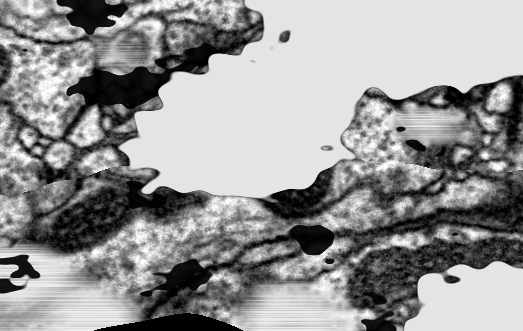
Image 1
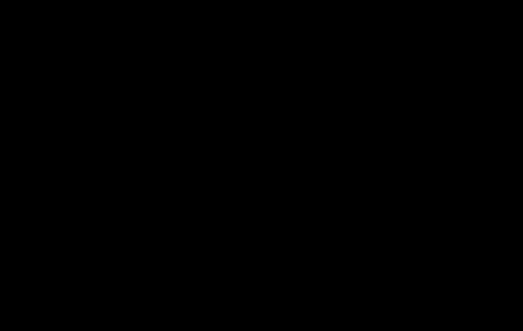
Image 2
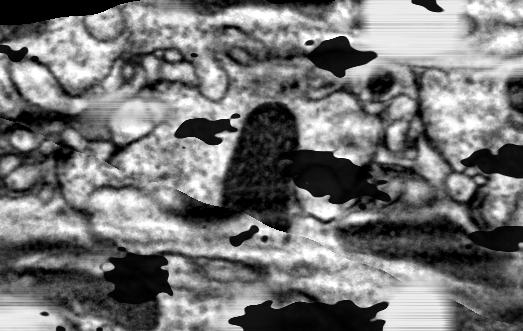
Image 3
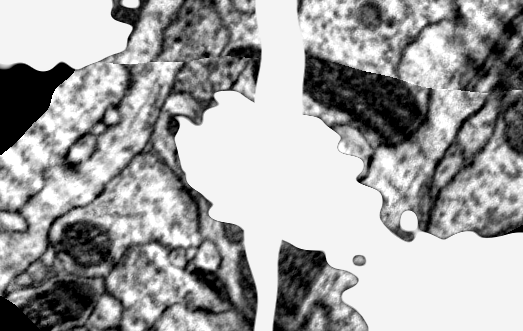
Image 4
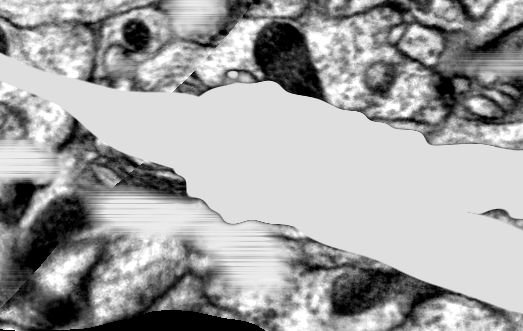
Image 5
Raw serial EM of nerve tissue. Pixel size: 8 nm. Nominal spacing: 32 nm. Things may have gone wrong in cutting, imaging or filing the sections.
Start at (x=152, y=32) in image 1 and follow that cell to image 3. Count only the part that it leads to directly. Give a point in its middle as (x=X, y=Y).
(x=371, y=79)

